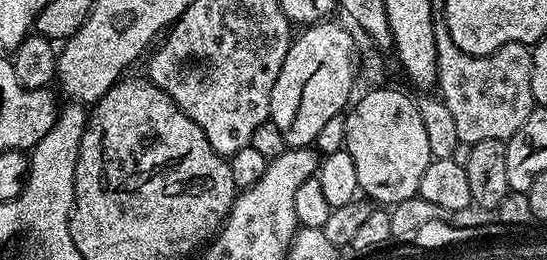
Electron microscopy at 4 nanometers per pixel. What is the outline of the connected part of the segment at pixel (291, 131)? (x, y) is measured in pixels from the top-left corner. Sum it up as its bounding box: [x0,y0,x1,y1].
[269,20,355,148]

